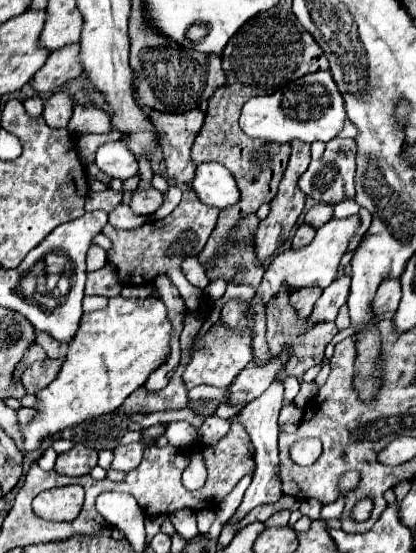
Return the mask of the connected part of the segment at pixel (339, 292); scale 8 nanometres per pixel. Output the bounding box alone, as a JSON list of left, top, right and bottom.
[307,275,351,325]

